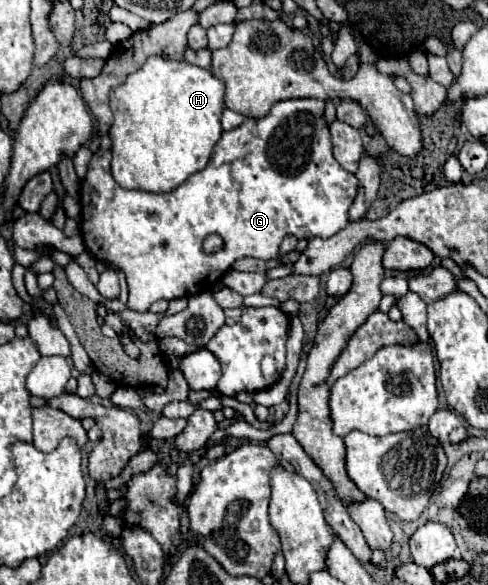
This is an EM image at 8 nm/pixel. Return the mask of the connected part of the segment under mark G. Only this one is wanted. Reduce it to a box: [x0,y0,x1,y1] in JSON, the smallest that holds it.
[80,98,358,312]

